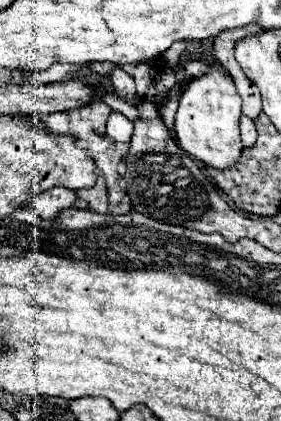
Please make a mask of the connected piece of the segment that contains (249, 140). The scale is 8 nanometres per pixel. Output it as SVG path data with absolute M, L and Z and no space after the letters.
M241 116L241 140L245 146L253 146L257 140L257 128L249 116Z

